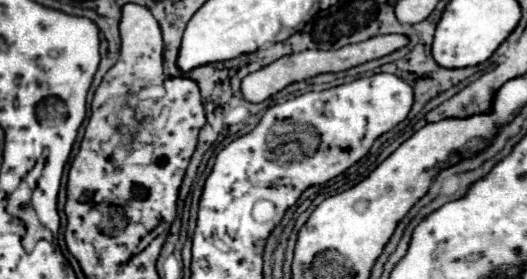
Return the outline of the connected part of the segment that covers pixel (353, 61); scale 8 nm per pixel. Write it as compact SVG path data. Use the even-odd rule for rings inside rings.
M386 34L386 36L374 36L372 40L364 40L360 44L348 44L344 48L340 48L340 50L304 50L300 54L290 54L290 56L284 56L284 58L268 64L266 68L262 68L258 72L248 74L242 80L242 94L244 94L244 98L248 102L264 102L266 98L280 92L282 88L286 88L292 82L302 82L302 80L308 80L308 78L312 78L316 74L350 70L350 68L354 68L358 64L364 64L368 60L382 58L382 56L406 46L408 42L410 42L408 36L404 36L404 34Z

